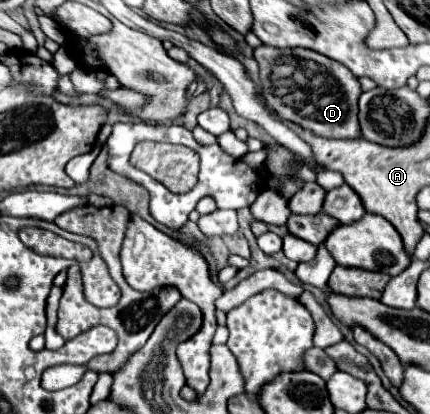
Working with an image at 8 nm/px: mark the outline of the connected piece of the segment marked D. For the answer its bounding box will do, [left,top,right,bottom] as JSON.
[253,46,361,138]

